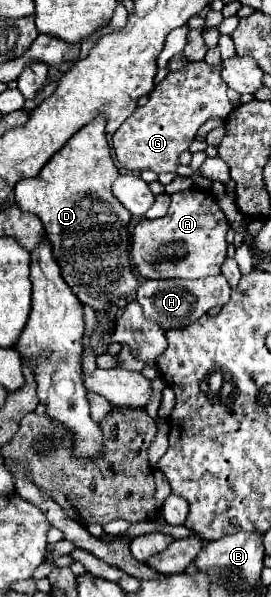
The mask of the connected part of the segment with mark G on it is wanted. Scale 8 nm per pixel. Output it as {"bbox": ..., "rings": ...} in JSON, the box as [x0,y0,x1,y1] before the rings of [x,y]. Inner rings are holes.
{"bbox":[112,61,234,173],"rings":[[[204,61],[188,63],[184,69],[168,73],[144,107],[136,107],[124,125],[112,135],[112,147],[116,149],[118,163],[128,171],[150,169],[154,173],[176,173],[178,155],[188,149],[204,121],[218,117],[226,119],[234,105],[226,97],[226,83],[220,77],[220,65],[208,67]]]}

